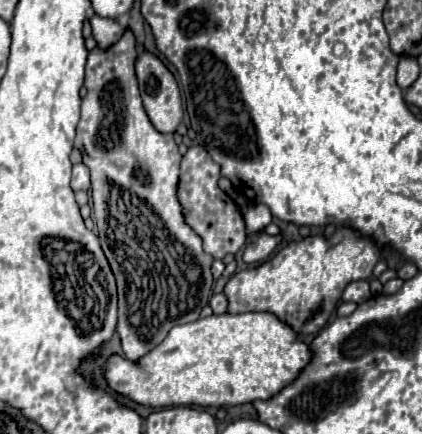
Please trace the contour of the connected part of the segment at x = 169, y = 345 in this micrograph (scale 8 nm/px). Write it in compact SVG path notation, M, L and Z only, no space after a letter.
M247 312L247 314L221 314L199 318L189 324L179 324L169 330L165 340L157 344L151 352L141 356L137 362L111 354L103 364L103 378L111 392L129 398L135 404L151 408L169 406L233 406L271 398L283 386L297 378L299 370L309 364L309 346L299 340L289 326L285 326L273 314Z

